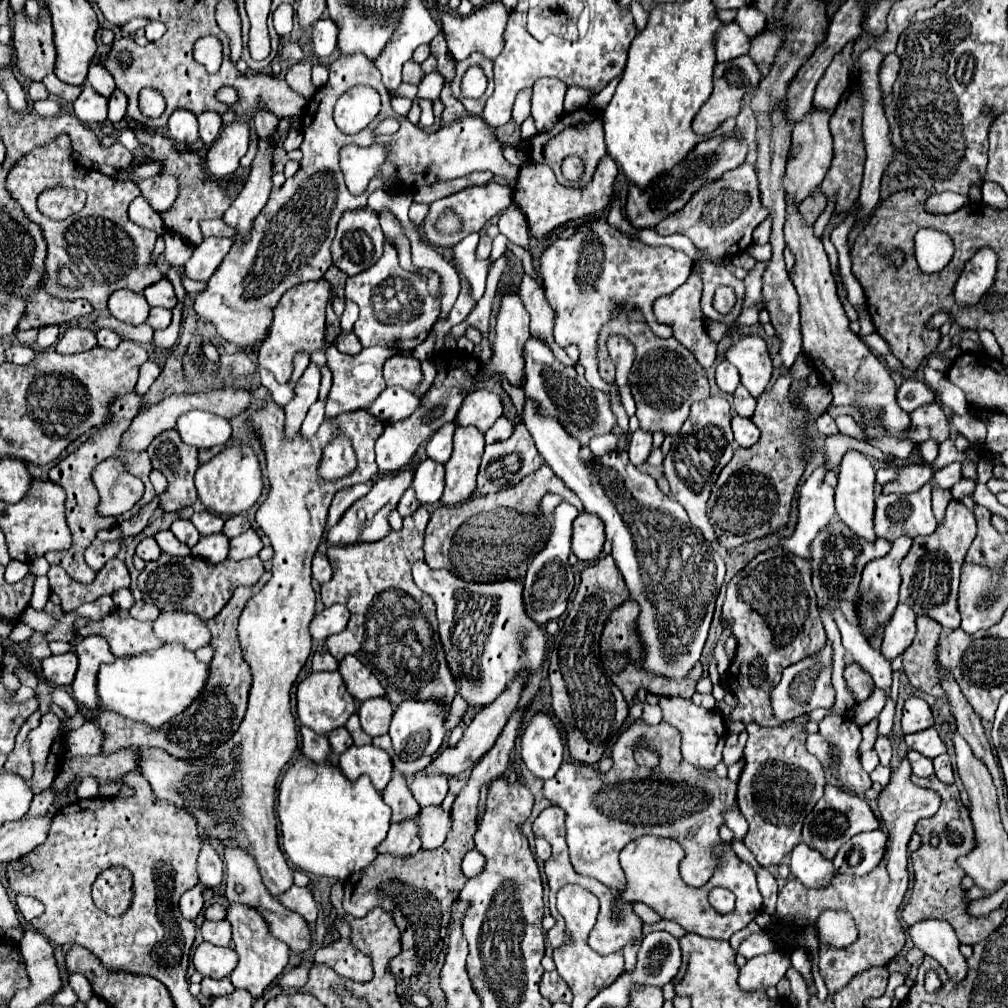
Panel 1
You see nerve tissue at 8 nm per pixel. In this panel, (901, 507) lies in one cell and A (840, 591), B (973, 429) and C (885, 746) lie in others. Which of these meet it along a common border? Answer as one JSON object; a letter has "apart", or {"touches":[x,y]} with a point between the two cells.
{"A":{"touches":[884,538]},"B":"apart","C":"apart"}

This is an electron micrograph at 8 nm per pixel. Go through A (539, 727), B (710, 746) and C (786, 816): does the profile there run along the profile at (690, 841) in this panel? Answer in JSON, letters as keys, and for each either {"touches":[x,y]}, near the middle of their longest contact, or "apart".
{"A":{"touches":[556,772]},"B":{"touches":[681,751]},"C":{"touches":[735,795]}}

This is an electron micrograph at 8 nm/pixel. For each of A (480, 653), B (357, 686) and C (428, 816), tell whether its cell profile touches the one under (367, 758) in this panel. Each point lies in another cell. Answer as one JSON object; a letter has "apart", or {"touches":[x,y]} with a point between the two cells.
{"A":"apart","B":"apart","C":"apart"}

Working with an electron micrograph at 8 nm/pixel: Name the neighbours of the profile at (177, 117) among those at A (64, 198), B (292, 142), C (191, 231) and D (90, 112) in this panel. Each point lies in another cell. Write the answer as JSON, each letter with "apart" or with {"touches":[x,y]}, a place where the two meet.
{"A":"apart","B":"apart","C":{"touches":[175,142]},"D":"apart"}

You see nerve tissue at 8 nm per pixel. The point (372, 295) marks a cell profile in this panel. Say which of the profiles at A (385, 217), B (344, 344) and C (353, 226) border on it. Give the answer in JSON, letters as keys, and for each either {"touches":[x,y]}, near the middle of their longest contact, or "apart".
{"A":{"touches":[398,258]},"B":{"touches":[358,339]},"C":{"touches":[373,263]}}

